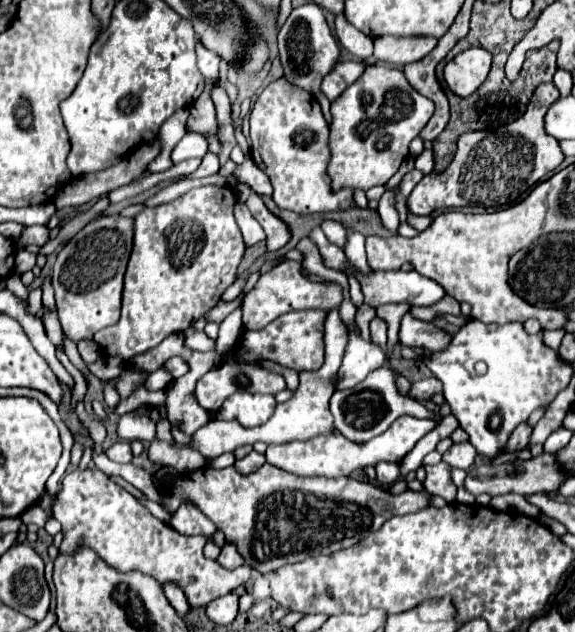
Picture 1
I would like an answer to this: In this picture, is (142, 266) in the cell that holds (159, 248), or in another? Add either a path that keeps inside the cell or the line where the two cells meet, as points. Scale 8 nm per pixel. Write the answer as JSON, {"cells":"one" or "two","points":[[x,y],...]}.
{"cells":"one","points":[[161,256]]}

